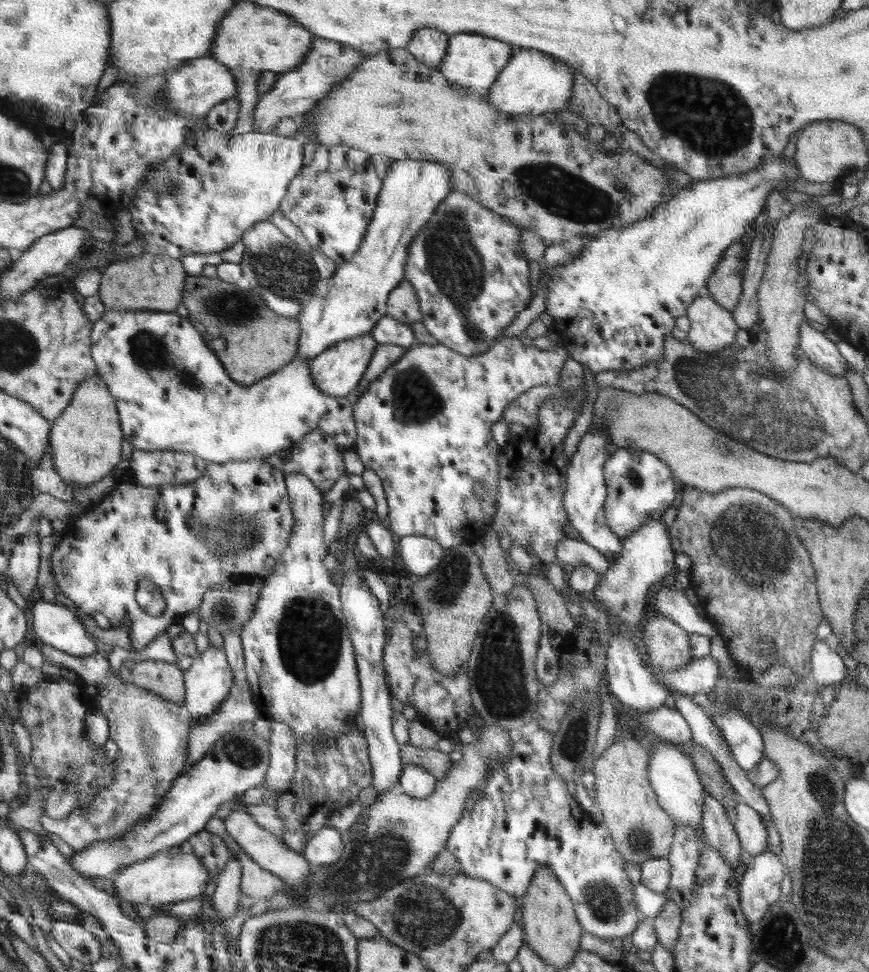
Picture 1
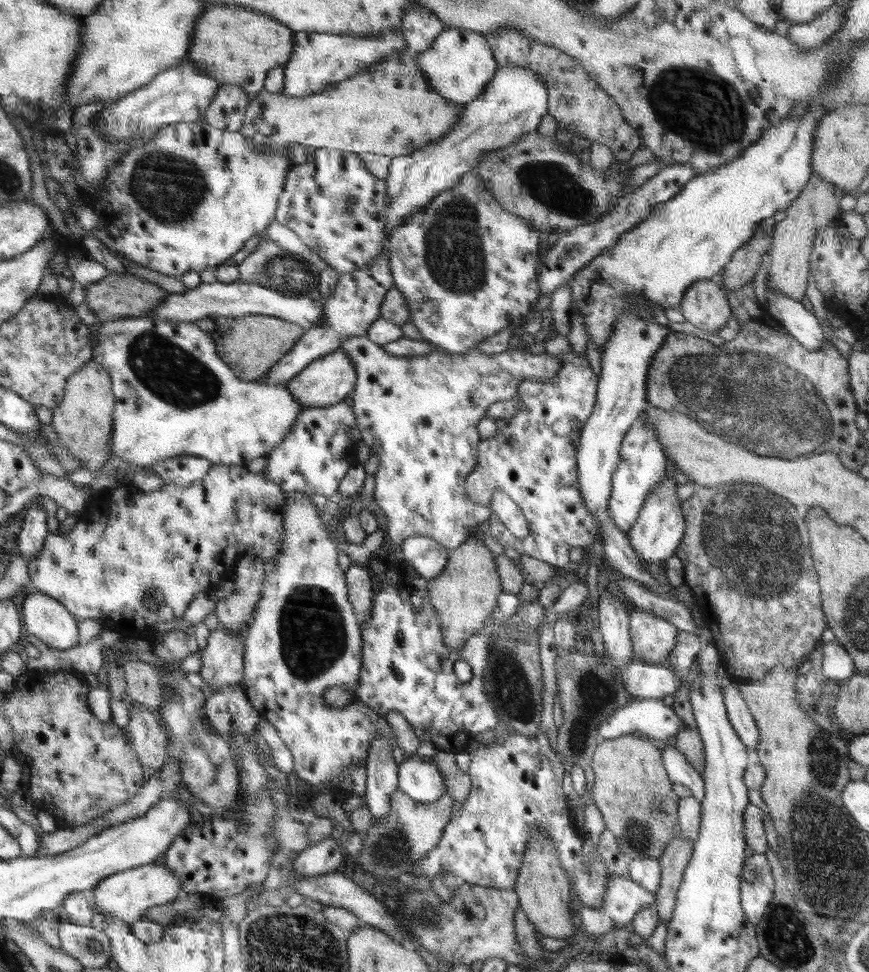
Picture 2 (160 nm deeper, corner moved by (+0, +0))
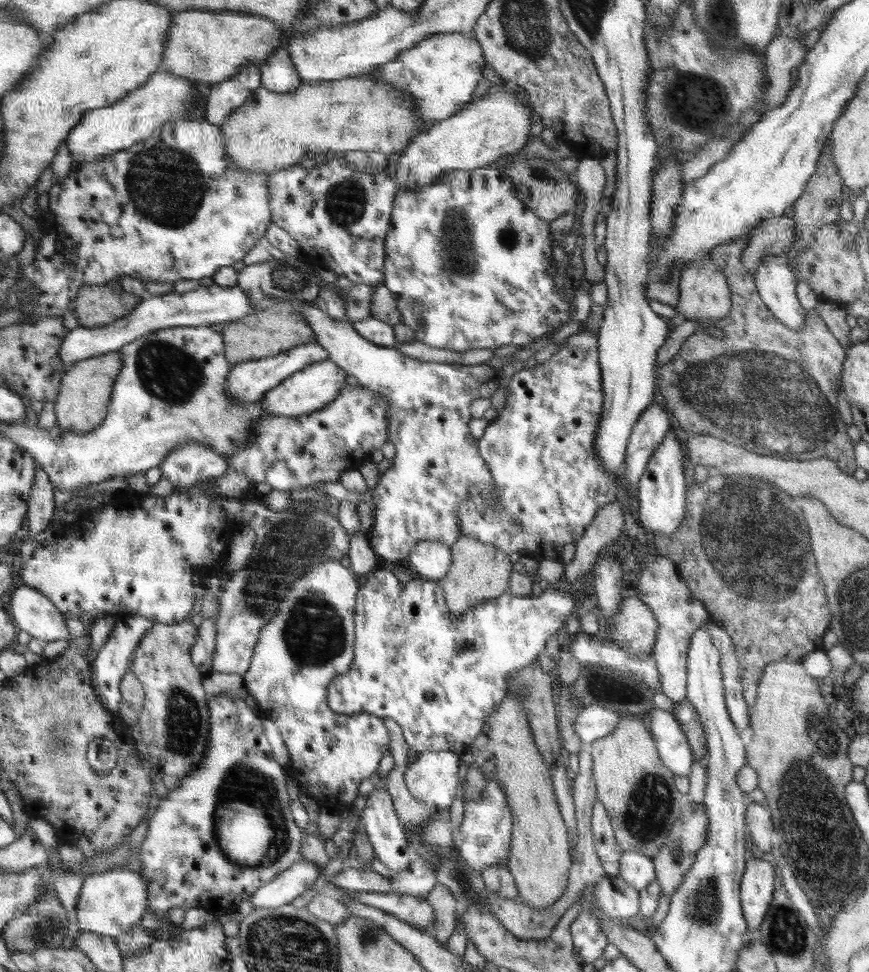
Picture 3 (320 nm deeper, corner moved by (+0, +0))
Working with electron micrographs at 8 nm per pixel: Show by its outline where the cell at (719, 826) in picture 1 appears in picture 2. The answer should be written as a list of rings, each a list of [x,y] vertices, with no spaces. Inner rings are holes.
[[[673,740],[661,751],[661,757],[663,767],[671,782],[684,784],[691,790],[691,794],[701,802],[705,793],[703,778],[676,748]]]

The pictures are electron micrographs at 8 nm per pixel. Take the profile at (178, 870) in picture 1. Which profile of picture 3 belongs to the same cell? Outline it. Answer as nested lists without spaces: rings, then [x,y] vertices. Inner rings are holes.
[[[112,869],[110,872],[88,876],[83,880],[78,904],[72,913],[75,930],[114,938],[130,933],[146,913],[150,891],[144,877],[140,877],[140,872],[130,872],[128,869]]]

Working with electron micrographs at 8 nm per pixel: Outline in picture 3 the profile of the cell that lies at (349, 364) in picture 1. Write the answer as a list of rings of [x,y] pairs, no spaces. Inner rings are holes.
[[[326,359],[311,364],[310,367],[303,368],[290,378],[284,379],[279,387],[272,388],[267,395],[262,396],[262,405],[268,415],[298,418],[328,406],[340,396],[340,392],[349,381],[350,377],[344,369],[340,368],[335,361]]]

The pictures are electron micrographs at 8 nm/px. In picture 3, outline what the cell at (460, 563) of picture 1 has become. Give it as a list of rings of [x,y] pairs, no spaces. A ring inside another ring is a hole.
[[[460,536],[452,546],[452,564],[446,576],[437,581],[442,587],[443,597],[448,610],[455,621],[460,622],[463,612],[471,609],[482,601],[495,599],[509,590],[509,580],[512,571],[510,557],[493,544],[483,543],[474,537]]]

